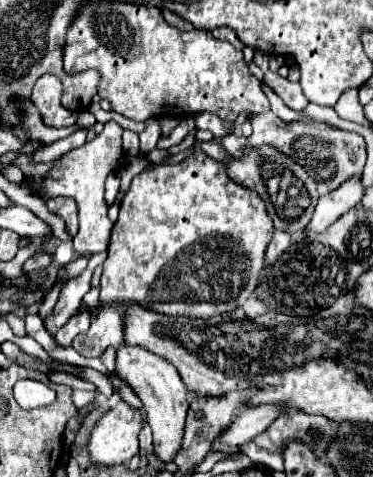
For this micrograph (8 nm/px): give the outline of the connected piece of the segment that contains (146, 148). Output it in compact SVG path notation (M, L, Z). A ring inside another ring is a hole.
M154 119L146 121L146 129L140 133L140 151L142 153L150 153L152 149L156 149L158 145L158 135L160 135L160 127Z

